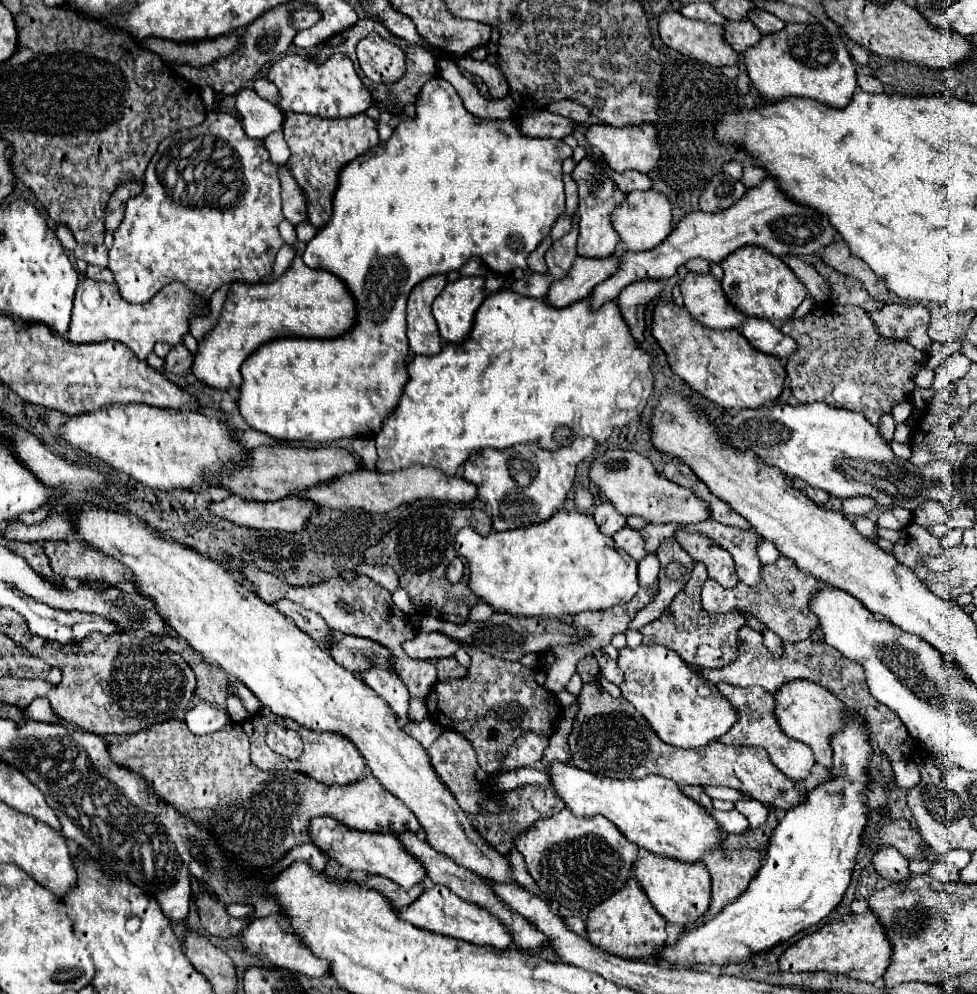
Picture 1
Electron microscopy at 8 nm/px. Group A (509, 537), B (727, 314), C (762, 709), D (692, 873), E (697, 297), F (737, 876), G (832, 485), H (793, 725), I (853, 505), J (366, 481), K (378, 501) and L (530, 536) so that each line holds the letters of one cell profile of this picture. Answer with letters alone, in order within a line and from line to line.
A L
B E
C
D
F
G
H
I
J K

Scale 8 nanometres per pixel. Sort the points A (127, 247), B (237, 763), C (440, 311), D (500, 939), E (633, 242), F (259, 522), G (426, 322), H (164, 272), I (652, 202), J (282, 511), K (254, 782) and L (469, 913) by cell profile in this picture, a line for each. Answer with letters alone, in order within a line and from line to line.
A H
B K
C
D L
E I
F J
G

